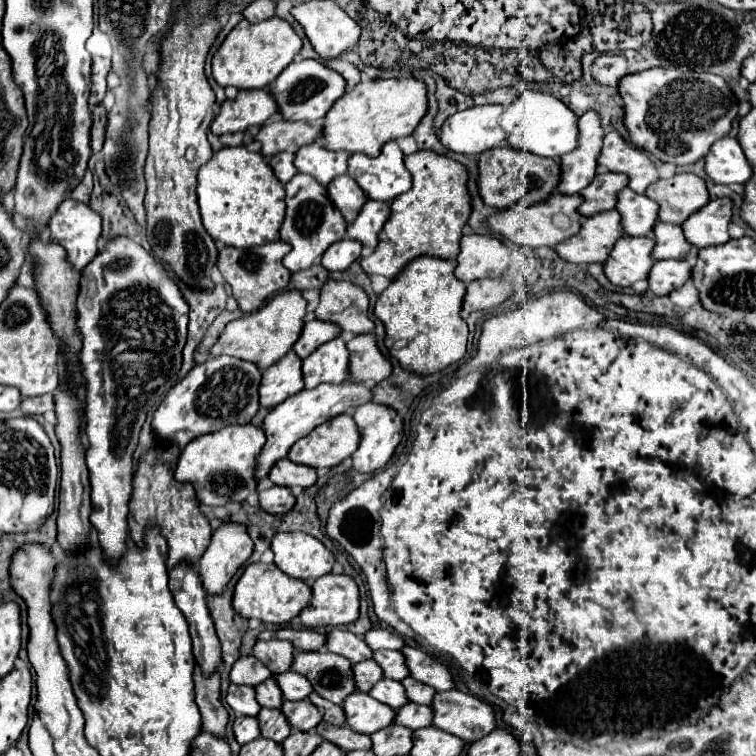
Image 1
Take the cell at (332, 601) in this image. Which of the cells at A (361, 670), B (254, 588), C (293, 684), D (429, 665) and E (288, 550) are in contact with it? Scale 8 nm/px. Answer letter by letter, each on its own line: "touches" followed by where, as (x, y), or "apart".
A: apart
B: touches (309, 602)
C: apart
D: apart
E: touches (321, 576)

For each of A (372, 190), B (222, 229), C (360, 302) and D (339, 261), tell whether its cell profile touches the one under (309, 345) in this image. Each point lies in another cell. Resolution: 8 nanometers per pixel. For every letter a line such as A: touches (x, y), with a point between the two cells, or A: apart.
A: apart
B: apart
C: touches (330, 322)
D: apart

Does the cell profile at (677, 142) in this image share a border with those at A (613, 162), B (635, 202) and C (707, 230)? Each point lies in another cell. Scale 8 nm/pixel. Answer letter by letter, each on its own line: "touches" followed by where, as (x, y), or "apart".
A: touches (642, 150)
B: apart
C: apart

